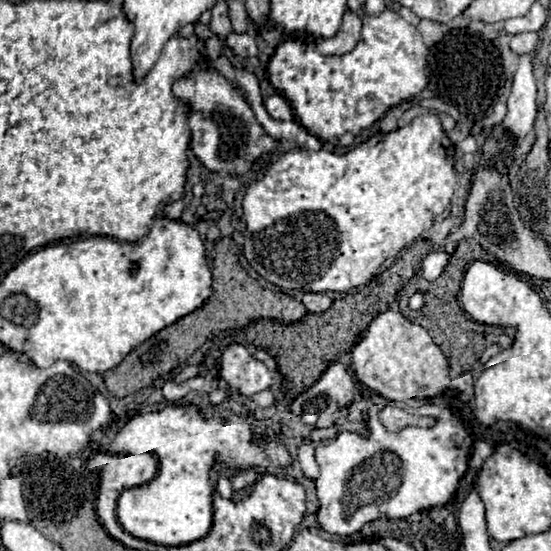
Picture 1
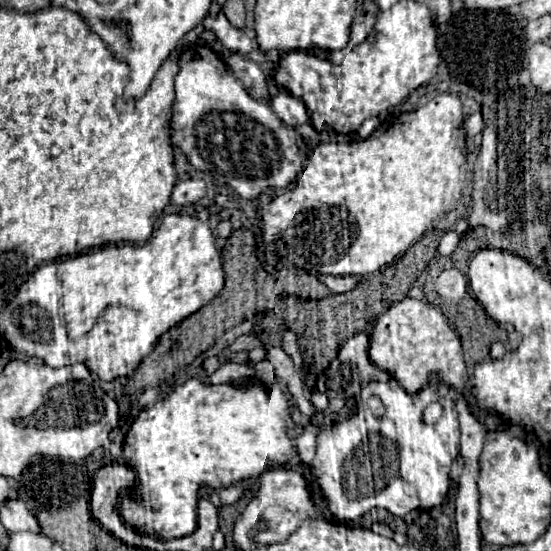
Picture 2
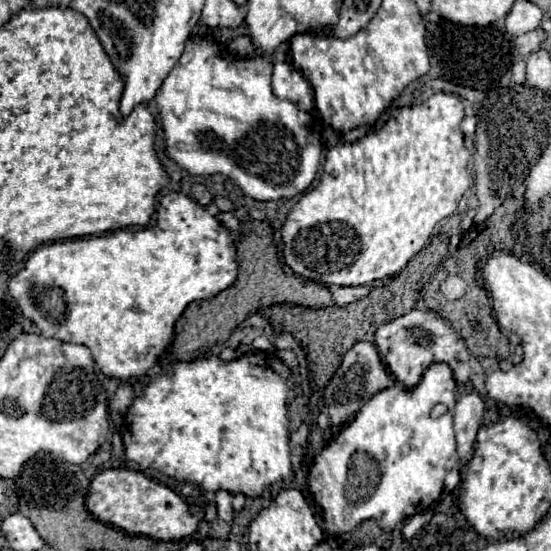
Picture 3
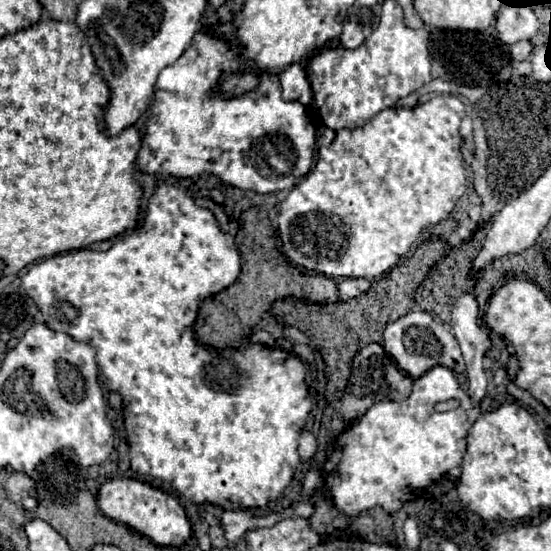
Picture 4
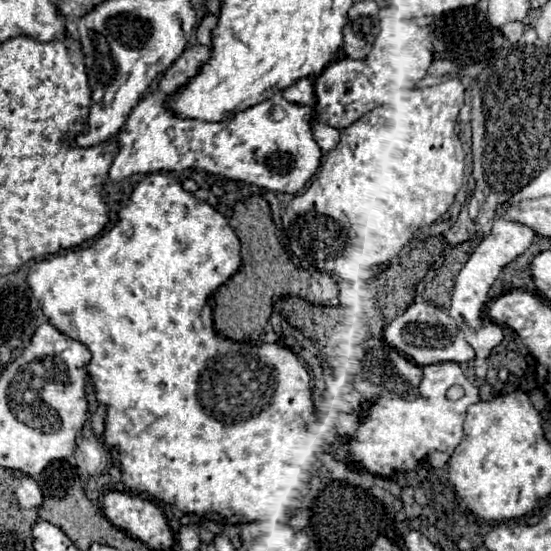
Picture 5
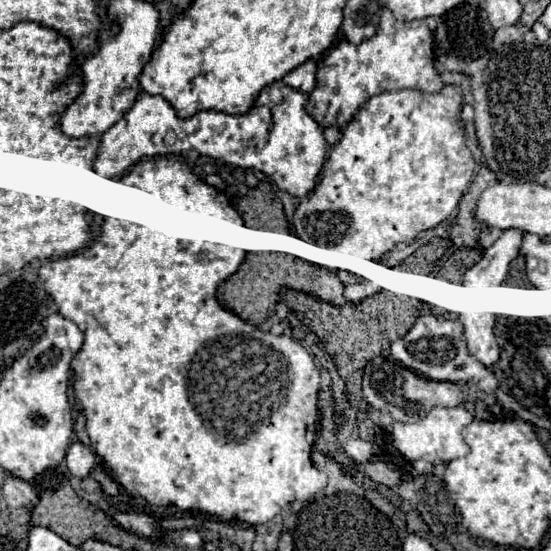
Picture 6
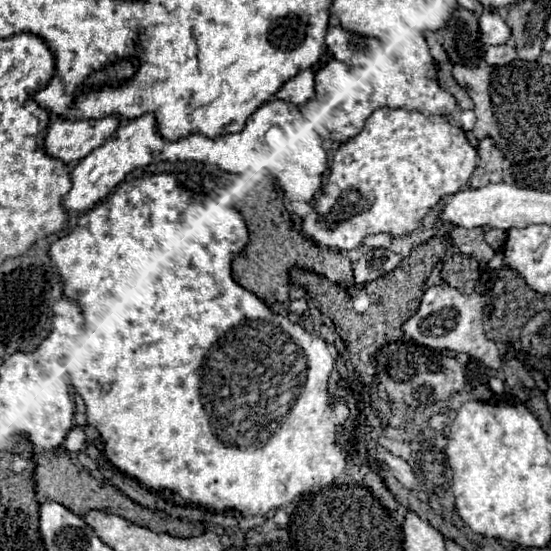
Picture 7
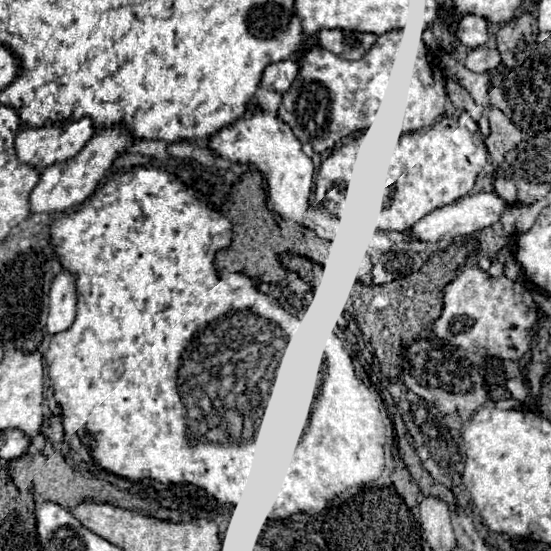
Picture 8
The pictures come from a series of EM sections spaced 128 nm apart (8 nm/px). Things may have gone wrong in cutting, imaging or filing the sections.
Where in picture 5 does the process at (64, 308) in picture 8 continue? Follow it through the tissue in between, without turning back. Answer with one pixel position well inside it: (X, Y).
(21, 405)

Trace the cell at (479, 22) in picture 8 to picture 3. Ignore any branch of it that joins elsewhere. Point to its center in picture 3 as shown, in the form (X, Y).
(524, 18)

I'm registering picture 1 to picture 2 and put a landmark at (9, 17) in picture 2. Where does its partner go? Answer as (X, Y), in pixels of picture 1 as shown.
(0, 14)

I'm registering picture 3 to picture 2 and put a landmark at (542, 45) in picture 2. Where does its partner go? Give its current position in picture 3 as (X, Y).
(532, 60)

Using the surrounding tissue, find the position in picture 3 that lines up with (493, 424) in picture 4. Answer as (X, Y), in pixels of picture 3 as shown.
(493, 429)

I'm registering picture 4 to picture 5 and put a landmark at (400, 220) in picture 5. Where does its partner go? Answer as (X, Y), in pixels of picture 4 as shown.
(399, 226)

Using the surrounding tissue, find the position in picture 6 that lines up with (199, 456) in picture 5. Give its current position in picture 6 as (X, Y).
(201, 453)

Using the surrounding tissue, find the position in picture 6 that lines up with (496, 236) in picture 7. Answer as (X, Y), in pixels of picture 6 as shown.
(497, 238)

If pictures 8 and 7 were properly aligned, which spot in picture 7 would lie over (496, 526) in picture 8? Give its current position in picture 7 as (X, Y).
(486, 531)

